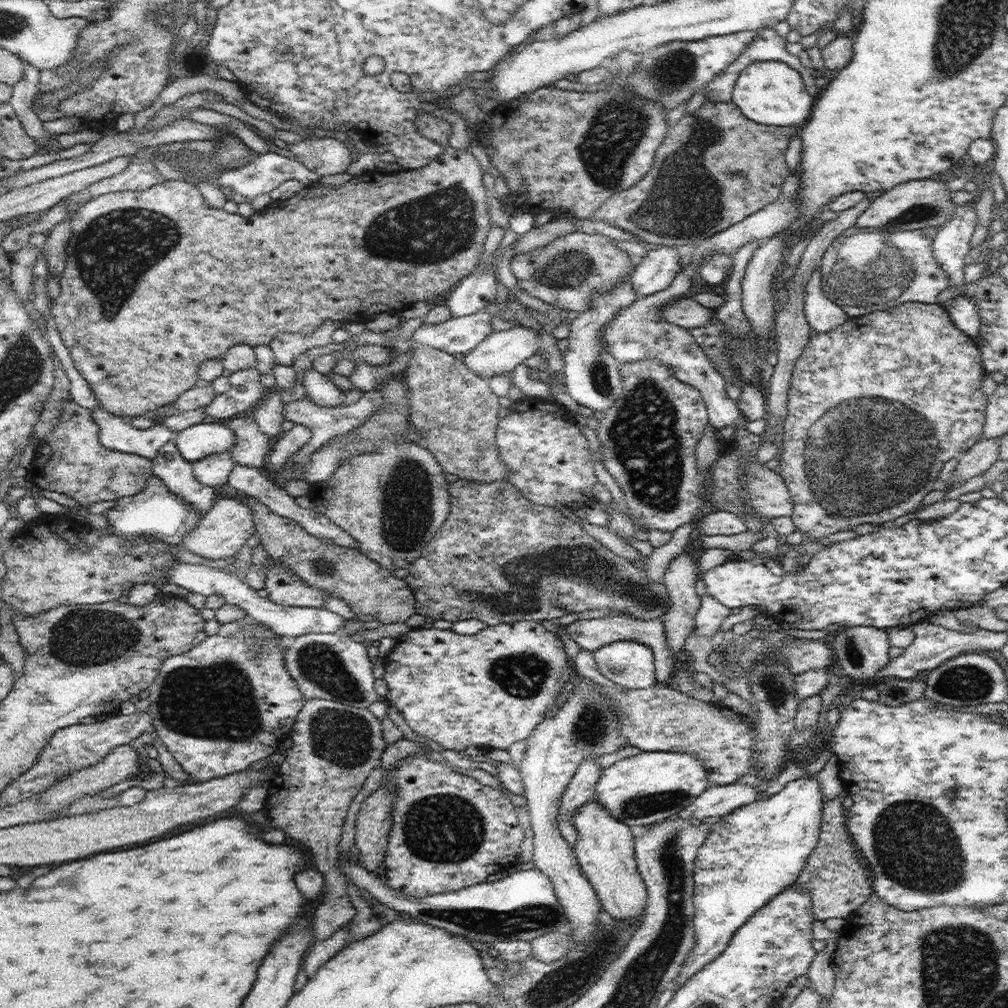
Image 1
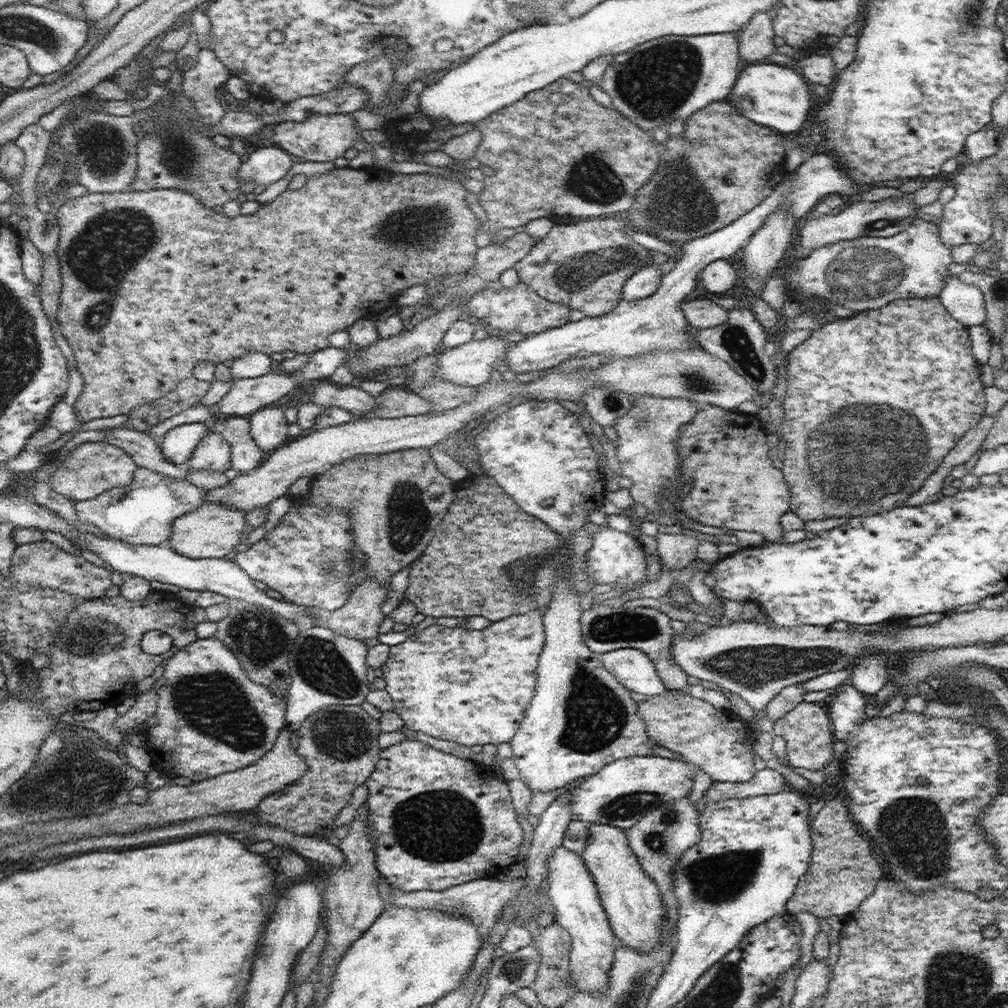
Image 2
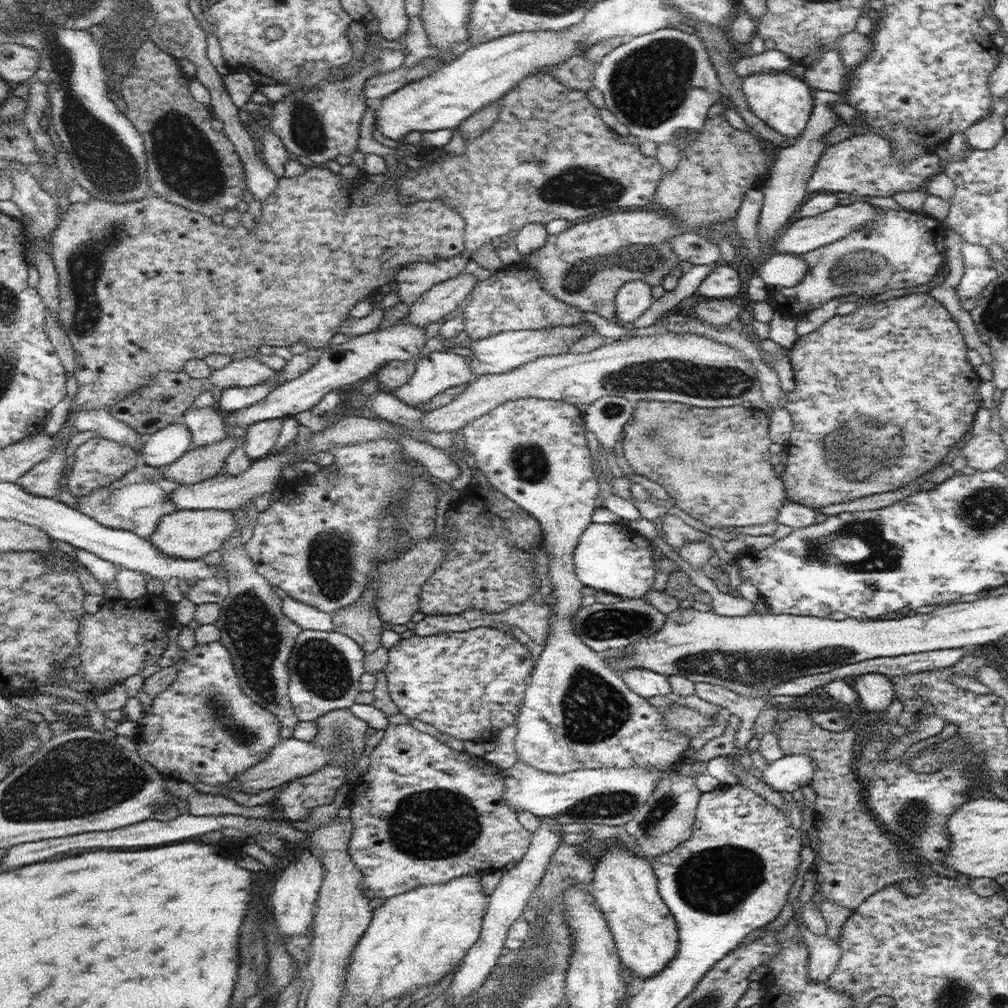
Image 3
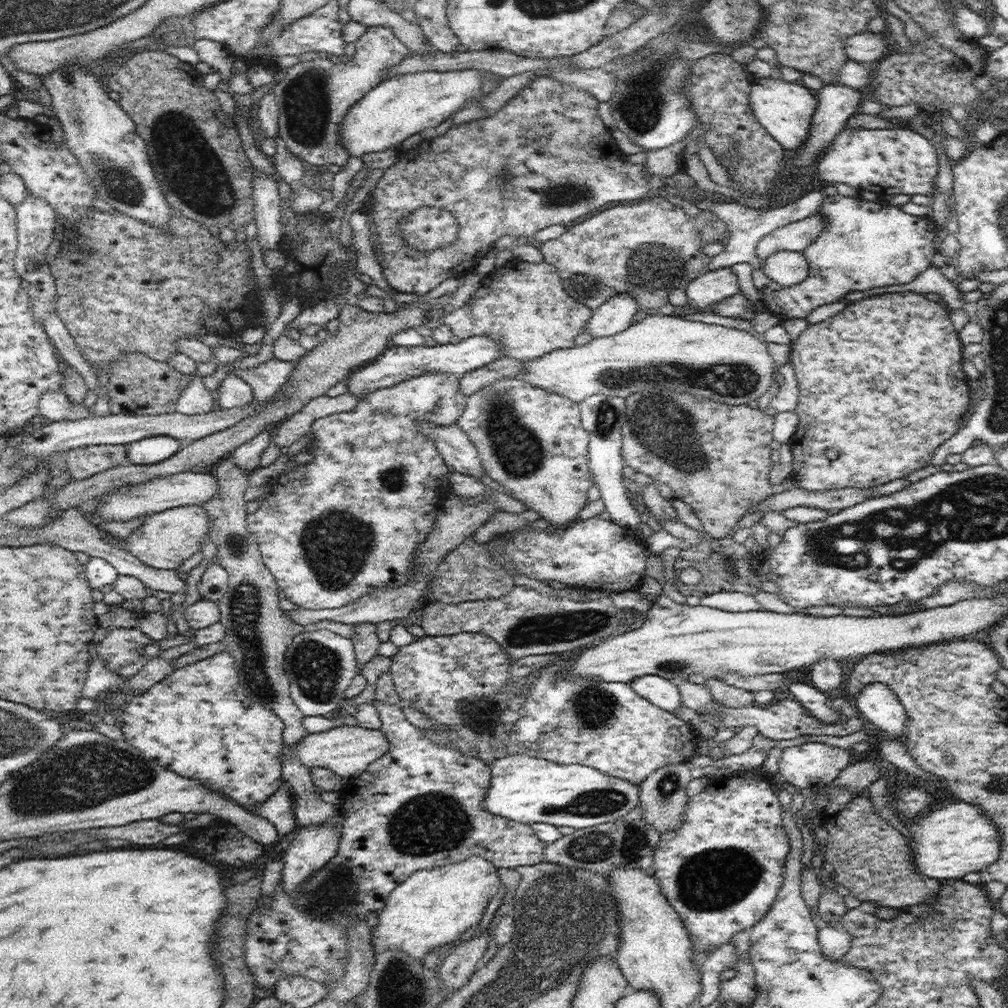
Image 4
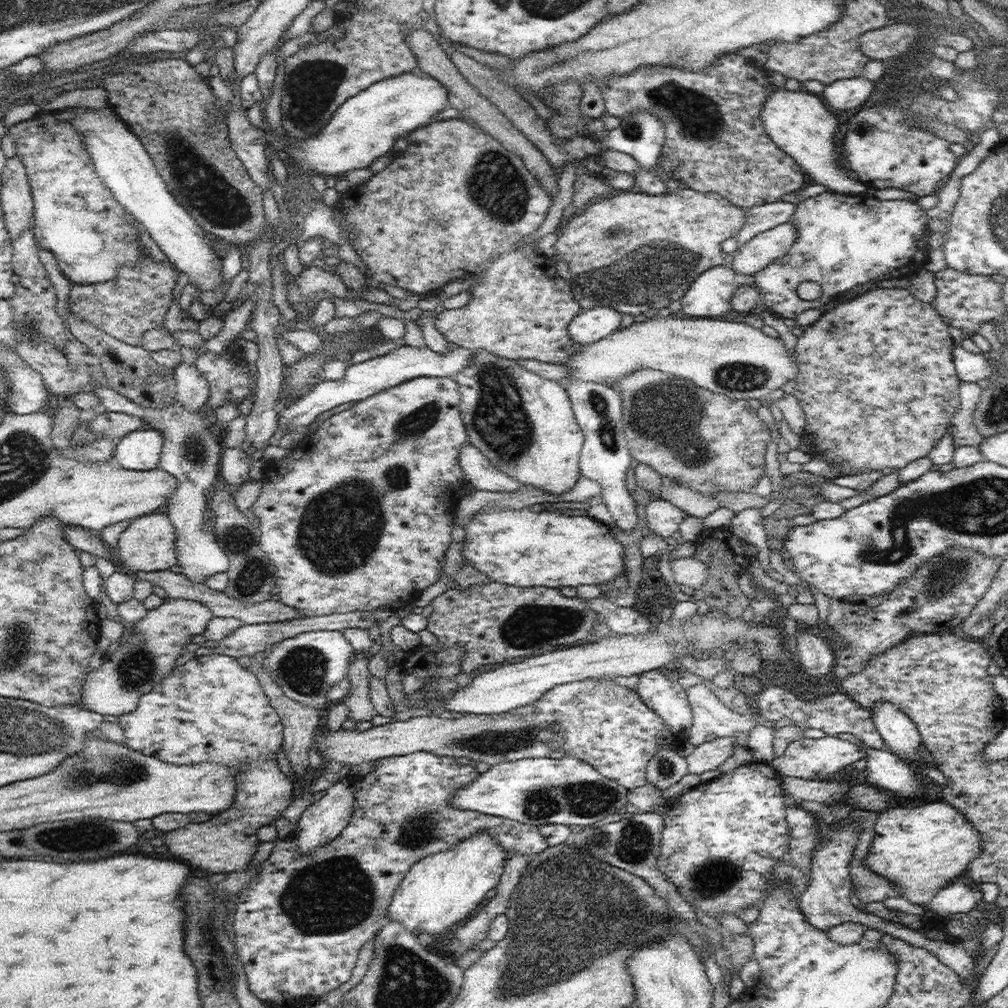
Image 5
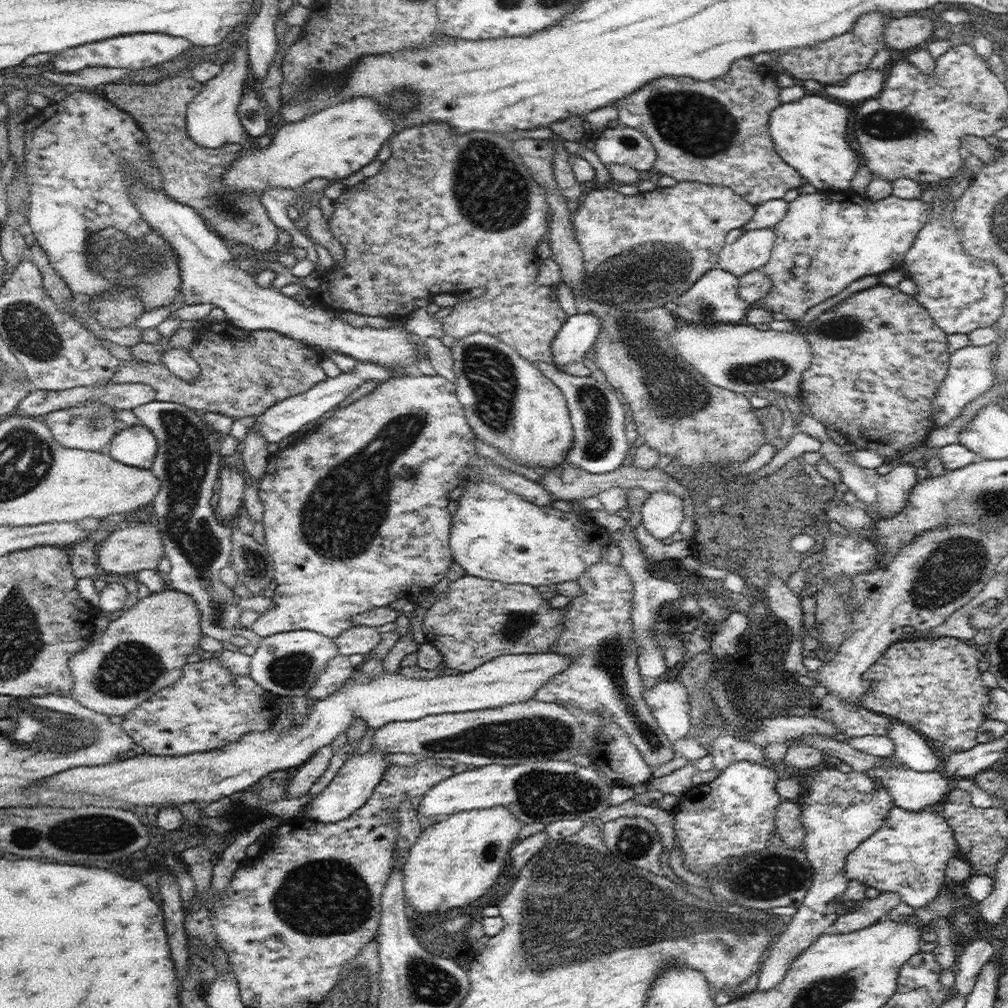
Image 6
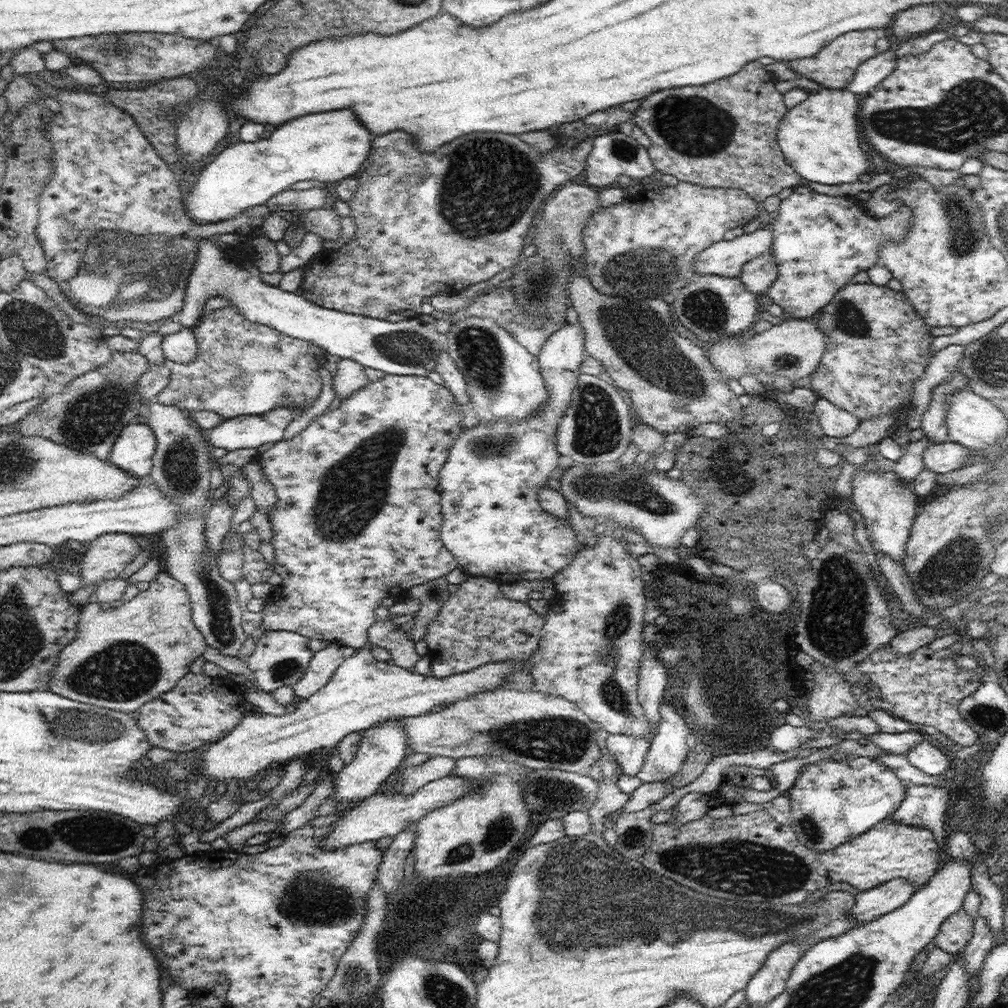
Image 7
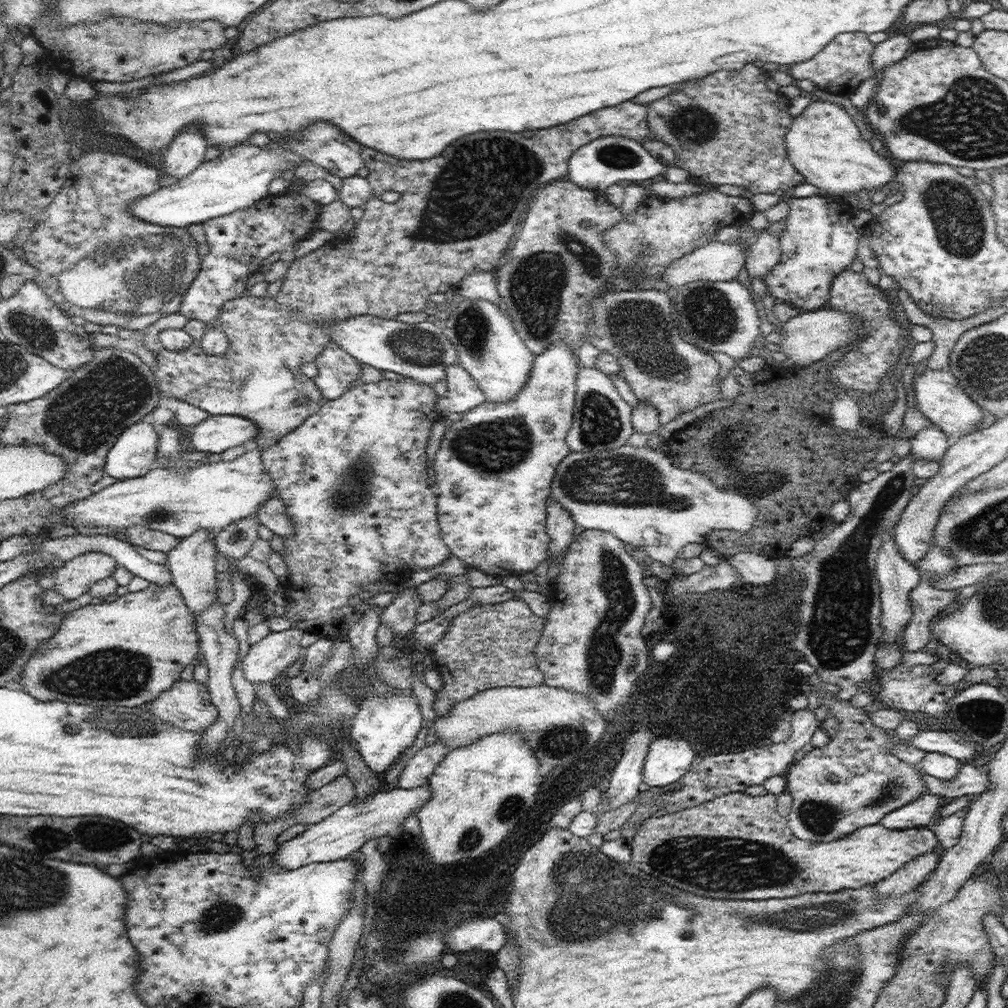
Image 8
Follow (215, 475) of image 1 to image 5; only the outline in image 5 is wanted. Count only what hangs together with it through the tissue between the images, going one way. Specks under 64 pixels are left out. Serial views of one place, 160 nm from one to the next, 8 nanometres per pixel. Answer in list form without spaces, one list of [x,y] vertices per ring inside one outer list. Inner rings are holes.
[[[184,361],[173,368],[177,380],[177,404],[192,412],[200,412],[210,398],[209,384],[199,369]]]

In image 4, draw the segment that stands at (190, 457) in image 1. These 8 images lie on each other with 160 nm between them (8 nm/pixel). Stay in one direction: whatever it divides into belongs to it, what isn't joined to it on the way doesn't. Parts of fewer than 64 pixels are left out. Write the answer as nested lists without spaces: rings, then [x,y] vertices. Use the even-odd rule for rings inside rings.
[[[152,436],[126,445],[128,464],[150,465],[174,456],[183,448],[183,444],[170,436]]]

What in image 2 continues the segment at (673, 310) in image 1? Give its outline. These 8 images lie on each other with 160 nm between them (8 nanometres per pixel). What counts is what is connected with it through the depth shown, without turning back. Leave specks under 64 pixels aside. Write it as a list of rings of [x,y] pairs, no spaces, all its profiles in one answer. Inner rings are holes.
[[[693,299],[684,301],[681,309],[693,331],[700,328],[720,326],[727,318],[729,311],[712,299]]]

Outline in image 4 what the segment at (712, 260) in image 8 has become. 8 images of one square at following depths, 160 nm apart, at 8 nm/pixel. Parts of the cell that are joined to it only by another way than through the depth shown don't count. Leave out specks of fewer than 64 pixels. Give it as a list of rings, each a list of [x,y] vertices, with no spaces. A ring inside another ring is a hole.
[[[818,212],[804,220],[776,228],[760,240],[756,247],[756,256],[763,261],[778,251],[804,252],[819,233],[826,229],[826,222],[823,214]]]

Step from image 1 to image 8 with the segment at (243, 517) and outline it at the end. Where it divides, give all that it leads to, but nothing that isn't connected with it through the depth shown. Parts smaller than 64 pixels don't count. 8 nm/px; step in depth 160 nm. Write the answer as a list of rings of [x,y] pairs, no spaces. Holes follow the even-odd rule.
[[[90,551],[70,561],[62,568],[51,568],[54,575],[54,590],[67,600],[80,598],[99,580],[114,574],[119,565],[116,560],[100,551]]]

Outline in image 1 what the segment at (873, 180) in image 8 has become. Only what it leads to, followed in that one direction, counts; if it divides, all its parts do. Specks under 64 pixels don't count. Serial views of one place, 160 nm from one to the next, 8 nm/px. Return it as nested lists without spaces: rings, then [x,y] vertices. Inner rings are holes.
[[[777,60],[749,64],[740,72],[732,93],[731,100],[746,118],[774,127],[804,126],[814,106],[814,97],[808,94],[799,72]]]

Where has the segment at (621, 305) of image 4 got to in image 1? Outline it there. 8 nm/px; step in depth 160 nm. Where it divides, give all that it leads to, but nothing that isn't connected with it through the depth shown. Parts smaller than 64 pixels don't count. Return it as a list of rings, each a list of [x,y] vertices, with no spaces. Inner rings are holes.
[[[660,246],[637,260],[631,273],[634,290],[640,297],[666,290],[674,277],[683,271],[677,247]]]

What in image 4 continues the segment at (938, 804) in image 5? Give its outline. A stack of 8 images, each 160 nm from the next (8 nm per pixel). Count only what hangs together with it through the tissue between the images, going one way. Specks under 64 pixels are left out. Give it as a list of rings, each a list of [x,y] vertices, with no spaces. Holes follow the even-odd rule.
[[[964,801],[951,803],[940,807],[940,809],[927,810],[925,814],[919,815],[920,819],[912,818],[906,822],[906,827],[912,833],[912,843],[909,845],[913,850],[913,859],[917,864],[917,869],[927,877],[938,879],[962,879],[965,874],[971,872],[980,872],[984,867],[990,866],[996,862],[1000,856],[1001,836],[995,824],[988,815],[983,815],[982,808],[978,808],[975,804]]]

